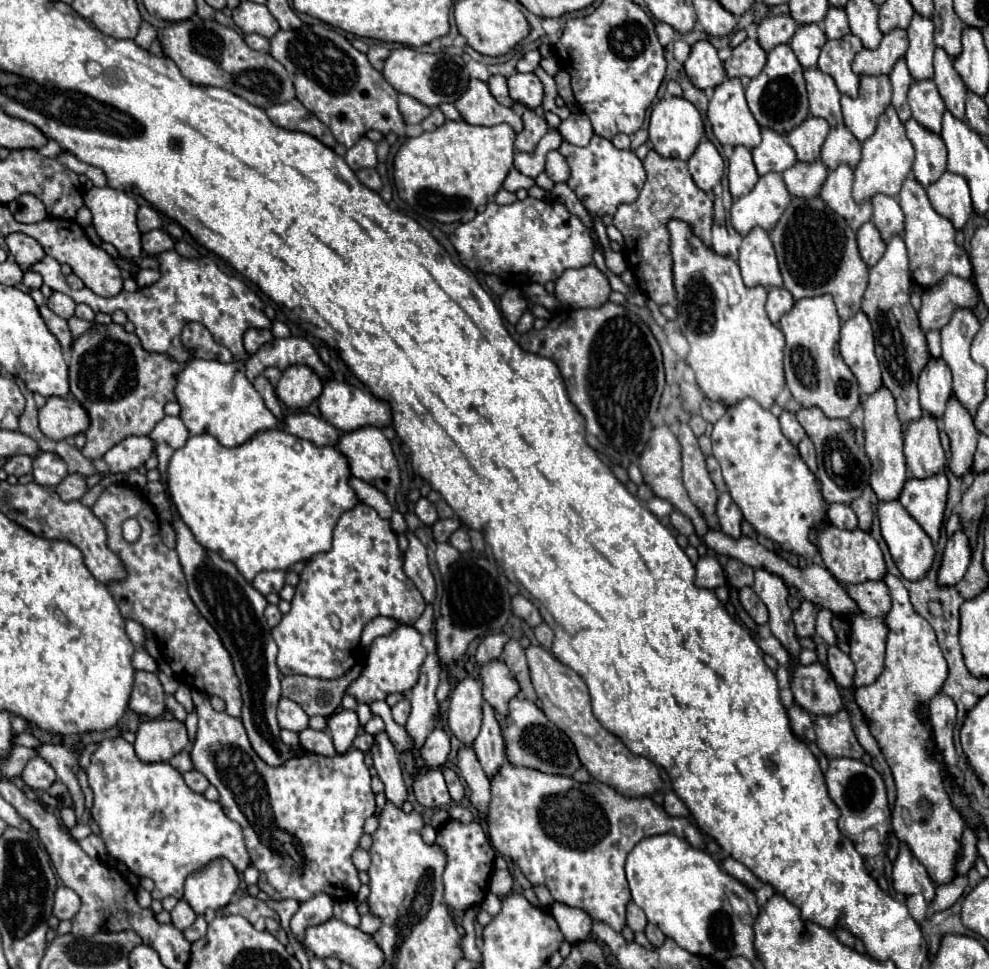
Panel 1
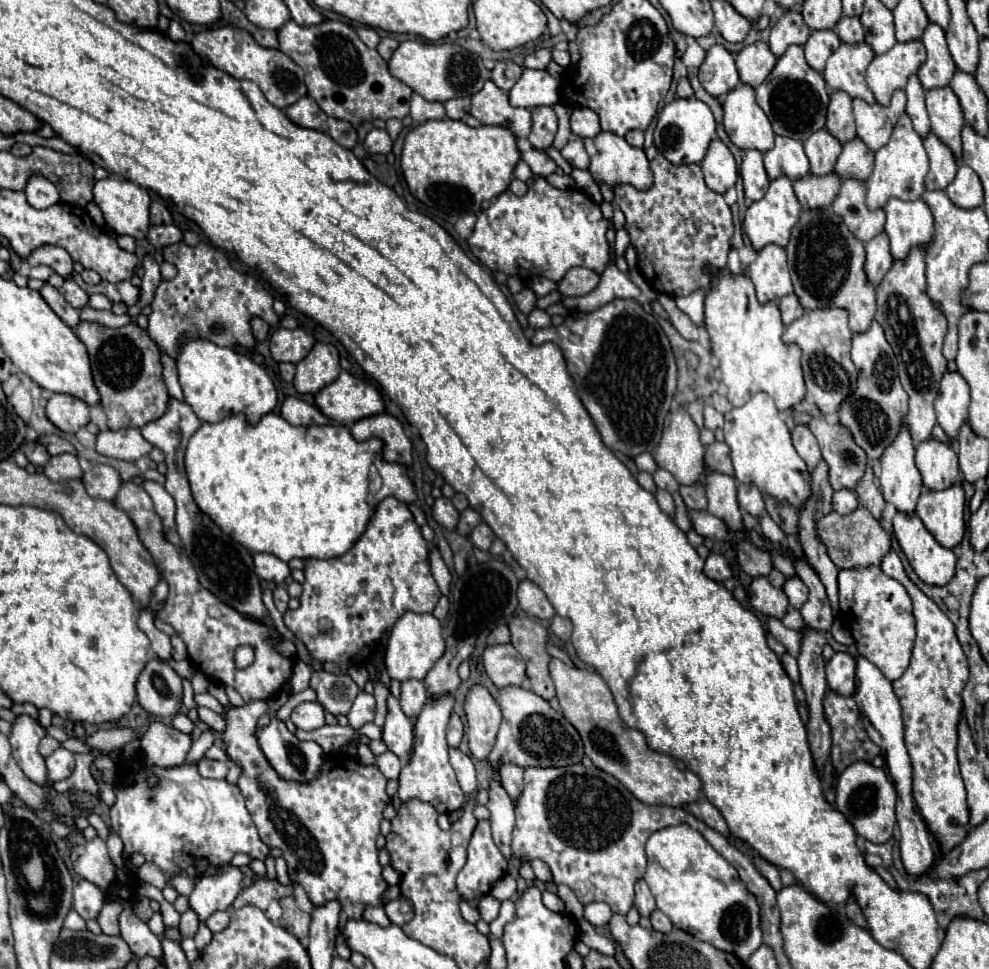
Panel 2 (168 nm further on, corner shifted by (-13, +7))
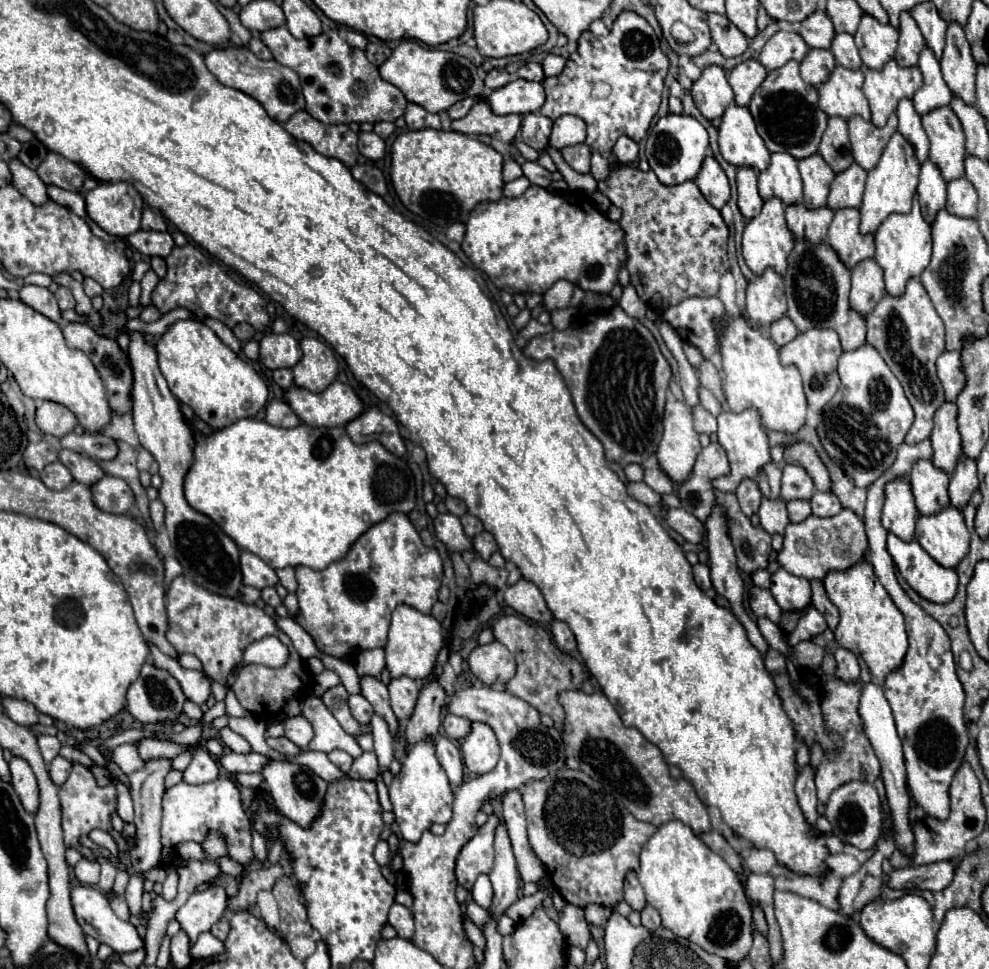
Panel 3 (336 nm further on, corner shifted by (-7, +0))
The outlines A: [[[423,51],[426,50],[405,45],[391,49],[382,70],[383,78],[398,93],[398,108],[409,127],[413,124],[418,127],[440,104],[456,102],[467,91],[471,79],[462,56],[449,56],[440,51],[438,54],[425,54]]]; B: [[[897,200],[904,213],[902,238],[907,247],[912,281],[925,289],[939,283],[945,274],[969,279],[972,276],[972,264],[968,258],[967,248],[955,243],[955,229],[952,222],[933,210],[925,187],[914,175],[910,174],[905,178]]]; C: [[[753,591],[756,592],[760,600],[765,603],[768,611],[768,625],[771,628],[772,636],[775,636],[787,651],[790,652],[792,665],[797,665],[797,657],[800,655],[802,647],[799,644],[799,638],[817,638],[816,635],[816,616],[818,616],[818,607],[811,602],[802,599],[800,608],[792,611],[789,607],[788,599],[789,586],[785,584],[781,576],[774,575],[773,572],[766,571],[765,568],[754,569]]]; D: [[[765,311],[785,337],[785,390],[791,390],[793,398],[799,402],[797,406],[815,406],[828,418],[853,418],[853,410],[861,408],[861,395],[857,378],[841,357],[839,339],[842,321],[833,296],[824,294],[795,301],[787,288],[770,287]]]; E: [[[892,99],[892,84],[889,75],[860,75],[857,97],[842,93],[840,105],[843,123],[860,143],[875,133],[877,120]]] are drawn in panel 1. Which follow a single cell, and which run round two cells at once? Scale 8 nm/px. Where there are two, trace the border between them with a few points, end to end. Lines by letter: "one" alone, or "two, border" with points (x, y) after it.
A: two, border (398, 94), (407, 93), (431, 109)
B: one
C: two, border (793, 611), (791, 619), (795, 635), (798, 639)
D: two, border (795, 301), (790, 310), (778, 320), (778, 324)
E: one

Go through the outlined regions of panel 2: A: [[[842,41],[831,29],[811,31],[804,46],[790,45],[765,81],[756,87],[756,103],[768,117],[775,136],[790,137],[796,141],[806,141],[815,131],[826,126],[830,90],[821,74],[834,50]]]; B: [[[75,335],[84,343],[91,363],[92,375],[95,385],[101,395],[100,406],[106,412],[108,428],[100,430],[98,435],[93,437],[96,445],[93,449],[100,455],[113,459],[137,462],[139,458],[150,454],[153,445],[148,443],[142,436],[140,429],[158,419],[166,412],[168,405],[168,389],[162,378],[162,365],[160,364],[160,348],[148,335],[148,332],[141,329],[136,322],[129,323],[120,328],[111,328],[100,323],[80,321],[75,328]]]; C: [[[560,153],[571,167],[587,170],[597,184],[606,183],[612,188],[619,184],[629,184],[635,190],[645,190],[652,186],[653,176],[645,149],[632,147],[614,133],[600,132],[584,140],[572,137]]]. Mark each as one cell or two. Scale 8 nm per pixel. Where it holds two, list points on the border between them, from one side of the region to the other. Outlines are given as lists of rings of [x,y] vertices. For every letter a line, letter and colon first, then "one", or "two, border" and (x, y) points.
A: two, border (803, 46), (805, 60), (820, 74)
B: two, border (108, 428), (115, 430), (124, 426), (133, 426), (139, 429)
C: two, border (584, 140), (583, 145), (589, 156), (588, 169)

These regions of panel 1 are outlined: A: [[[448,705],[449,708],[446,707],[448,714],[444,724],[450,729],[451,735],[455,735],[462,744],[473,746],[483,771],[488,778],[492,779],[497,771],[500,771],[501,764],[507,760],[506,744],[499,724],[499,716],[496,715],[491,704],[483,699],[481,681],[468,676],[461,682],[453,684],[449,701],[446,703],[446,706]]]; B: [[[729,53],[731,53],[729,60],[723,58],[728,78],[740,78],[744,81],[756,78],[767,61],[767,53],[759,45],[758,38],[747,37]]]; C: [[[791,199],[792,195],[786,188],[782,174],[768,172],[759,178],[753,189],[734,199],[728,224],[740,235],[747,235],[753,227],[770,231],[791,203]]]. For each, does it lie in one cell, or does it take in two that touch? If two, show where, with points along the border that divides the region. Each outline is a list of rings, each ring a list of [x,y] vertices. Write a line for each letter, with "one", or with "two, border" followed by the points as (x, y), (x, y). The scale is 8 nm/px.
A: two, border (484, 701), (481, 704), (480, 727), (472, 741), (472, 745)
B: one
C: one

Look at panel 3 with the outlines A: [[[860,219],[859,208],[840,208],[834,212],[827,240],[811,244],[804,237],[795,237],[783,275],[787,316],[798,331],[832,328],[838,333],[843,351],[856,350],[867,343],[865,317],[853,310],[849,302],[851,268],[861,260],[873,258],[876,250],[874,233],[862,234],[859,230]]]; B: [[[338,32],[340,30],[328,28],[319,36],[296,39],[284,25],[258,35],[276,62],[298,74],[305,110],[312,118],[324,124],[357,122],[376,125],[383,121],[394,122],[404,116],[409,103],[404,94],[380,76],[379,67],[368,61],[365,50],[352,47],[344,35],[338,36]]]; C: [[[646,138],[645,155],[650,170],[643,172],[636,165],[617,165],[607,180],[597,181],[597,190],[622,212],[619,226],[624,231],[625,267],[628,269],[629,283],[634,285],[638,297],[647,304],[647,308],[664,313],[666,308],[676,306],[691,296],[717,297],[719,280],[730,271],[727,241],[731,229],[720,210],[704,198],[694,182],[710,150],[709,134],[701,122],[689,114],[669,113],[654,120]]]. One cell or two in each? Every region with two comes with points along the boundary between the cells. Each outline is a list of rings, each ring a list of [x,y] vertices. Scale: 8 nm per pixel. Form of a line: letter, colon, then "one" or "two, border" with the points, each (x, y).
A: two, border (826, 240), (837, 255), (850, 269)
B: one
C: two, border (650, 169), (663, 183), (668, 185), (688, 179), (693, 181)

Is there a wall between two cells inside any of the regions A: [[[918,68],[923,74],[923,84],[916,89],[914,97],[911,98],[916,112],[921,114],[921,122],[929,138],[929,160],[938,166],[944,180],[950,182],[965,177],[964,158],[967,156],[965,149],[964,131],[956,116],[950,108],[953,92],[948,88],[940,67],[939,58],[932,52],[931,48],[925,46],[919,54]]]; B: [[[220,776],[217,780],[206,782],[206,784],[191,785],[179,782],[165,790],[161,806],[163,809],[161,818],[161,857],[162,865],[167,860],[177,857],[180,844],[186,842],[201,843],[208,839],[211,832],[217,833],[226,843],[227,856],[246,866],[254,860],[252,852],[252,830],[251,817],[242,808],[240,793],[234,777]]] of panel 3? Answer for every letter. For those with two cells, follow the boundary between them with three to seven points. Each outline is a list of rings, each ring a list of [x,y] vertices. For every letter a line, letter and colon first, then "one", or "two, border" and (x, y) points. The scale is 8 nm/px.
A: two, border (949, 105), (935, 107), (921, 115)
B: one

